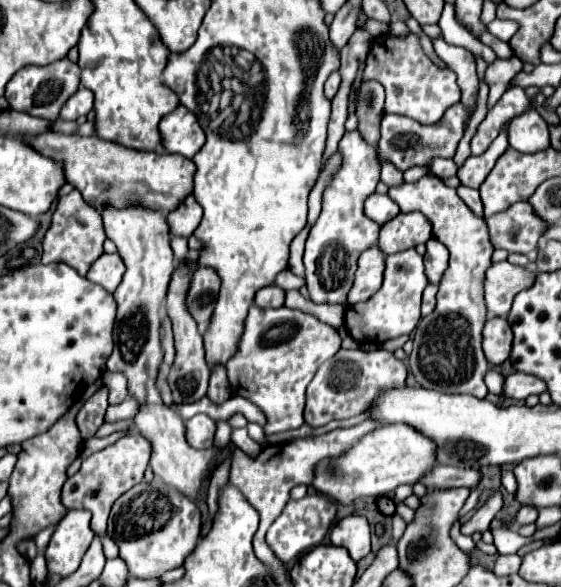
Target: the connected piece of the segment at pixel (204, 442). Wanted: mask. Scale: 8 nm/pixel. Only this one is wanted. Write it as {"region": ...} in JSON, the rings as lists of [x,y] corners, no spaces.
{"region":[[[204,414],[194,416],[186,422],[186,440],[192,448],[198,448],[198,450],[212,448],[214,430],[216,430],[216,424],[212,418],[208,418]]]}

